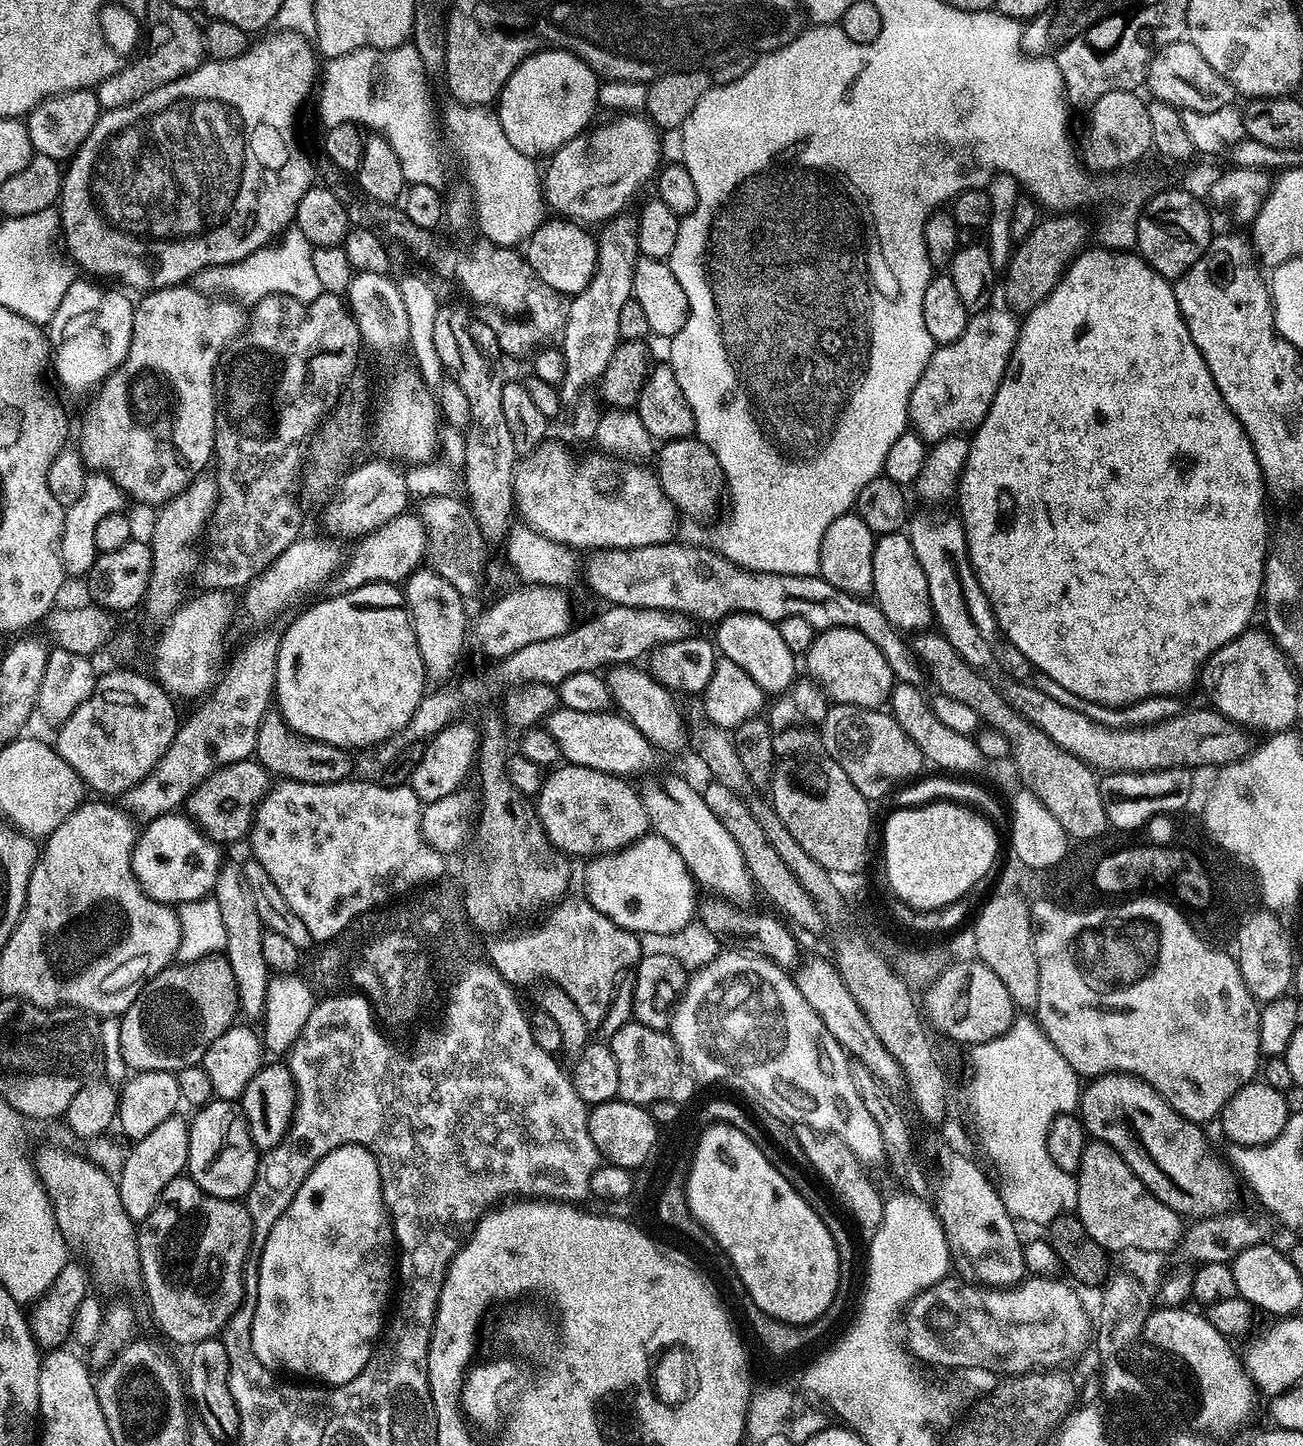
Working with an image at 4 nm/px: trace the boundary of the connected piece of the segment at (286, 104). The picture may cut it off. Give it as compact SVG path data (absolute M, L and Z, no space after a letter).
M285 32L279 33L278 35L280 36L268 38L258 44L253 43L241 56L233 60L208 60L207 62L202 62L195 70L186 73L182 78L178 78L169 84L158 86L153 92L146 94L142 98L138 98L133 104L126 105L125 108L110 108L101 111L98 122L90 134L90 138L86 138L86 142L82 142L82 146L78 149L75 156L67 161L66 171L64 172L64 185L60 187L60 198L58 201L58 211L60 213L59 231L62 233L62 240L64 236L64 244L68 247L69 254L72 255L73 261L71 260L71 263L73 265L76 263L78 267L85 268L88 272L93 272L93 274L88 273L93 277L109 276L112 280L121 280L121 282L125 284L125 286L123 285L125 289L137 288L137 293L147 294L149 292L156 292L159 288L175 288L183 285L185 282L191 281L188 279L190 279L195 272L202 271L203 268L205 268L205 270L211 270L220 267L222 264L233 264L242 258L246 258L250 254L254 254L260 248L269 247L269 245L295 221L298 202L302 202L302 194L306 194L306 190L310 190L314 187L314 180L312 180L312 160L300 149L300 144L296 141L296 111L299 110L300 103L302 103L308 95L310 95L310 97L313 95L314 85L318 80L318 66L316 70L317 57L314 54L314 57L312 57L310 52L310 50L312 51L311 45L306 43L303 37L300 37L297 33Z

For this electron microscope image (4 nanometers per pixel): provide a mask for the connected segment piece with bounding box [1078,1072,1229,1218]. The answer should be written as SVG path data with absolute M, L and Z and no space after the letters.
M1107 1072L1104 1076L1089 1079L1080 1093L1078 1115L1089 1137L1113 1147L1137 1178L1166 1206L1178 1213L1190 1214L1192 1218L1203 1218L1229 1207L1228 1188L1220 1177L1220 1168L1215 1158L1204 1149L1205 1129L1175 1112L1145 1080L1127 1072Z

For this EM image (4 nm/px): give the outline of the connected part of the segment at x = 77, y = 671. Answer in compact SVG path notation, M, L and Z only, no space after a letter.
M56 646L49 653L46 664L46 673L39 687L38 698L34 709L27 719L24 736L25 739L40 741L43 744L55 745L60 728L68 721L70 714L77 709L90 696L96 688L98 679L94 672L93 661L86 656L74 654L65 648Z

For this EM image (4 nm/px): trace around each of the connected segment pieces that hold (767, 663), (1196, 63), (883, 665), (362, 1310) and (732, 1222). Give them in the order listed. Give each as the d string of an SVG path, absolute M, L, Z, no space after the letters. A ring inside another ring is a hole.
M735 612L726 616L715 625L716 636L714 643L719 655L725 660L738 662L754 682L758 682L760 689L765 694L783 694L792 687L793 680L797 679L796 660L797 653L782 642L779 627L771 620L764 620L760 616L751 616L745 612ZM776 692L776 693L772 693Z
M1187 40L1172 43L1156 54L1148 68L1146 88L1152 92L1150 94L1153 99L1173 104L1182 110L1197 110L1199 113L1220 110L1223 106L1232 104L1238 96L1233 84L1222 78L1203 58L1198 48Z
M826 628L806 654L807 675L820 685L823 695L837 704L853 704L856 707L879 709L892 695L894 677L882 650L853 628Z
M344 1144L340 1148L330 1150L306 1174L302 1186L298 1186L298 1194L294 1194L294 1202L286 1206L282 1218L274 1222L274 1230L270 1230L270 1238L266 1238L266 1246L262 1250L260 1269L258 1270L258 1302L254 1310L254 1326L252 1327L252 1345L254 1354L258 1354L258 1362L264 1368L297 1372L297 1377L313 1376L313 1381L323 1382L328 1386L345 1384L366 1366L372 1357L372 1350L386 1324L386 1309L388 1304L388 1291L394 1288L394 1237L392 1226L388 1219L388 1208L384 1205L384 1195L380 1186L380 1171L378 1170L375 1156L360 1144Z
M713 1123L711 1126L703 1129L699 1133L700 1141L694 1145L694 1151L691 1153L691 1168L688 1174L688 1201L690 1202L690 1210L698 1218L698 1222L702 1222L702 1226L707 1230L713 1238L715 1238L719 1251L728 1255L728 1260L732 1263L732 1268L736 1271L738 1279L744 1283L744 1288L748 1291L748 1296L753 1300L752 1304L757 1308L761 1308L765 1314L780 1319L788 1324L810 1324L818 1319L822 1314L826 1314L826 1310L830 1306L830 1302L834 1302L836 1293L841 1291L842 1277L840 1275L840 1259L838 1258L838 1250L834 1238L830 1238L830 1230L826 1230L826 1226L822 1222L822 1218L818 1218L818 1214L811 1206L804 1201L799 1192L796 1191L792 1182L779 1172L766 1158L766 1154L762 1154L759 1144L755 1144L732 1125L722 1123Z

